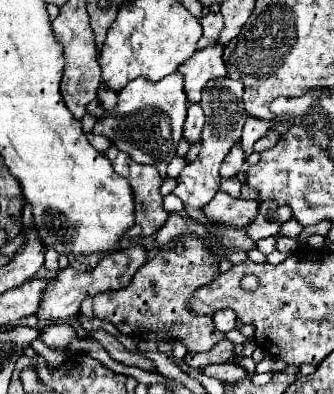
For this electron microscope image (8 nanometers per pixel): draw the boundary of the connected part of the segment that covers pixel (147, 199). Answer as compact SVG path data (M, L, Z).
M110 145L106 151L104 151L104 155L112 161L112 167L114 167L114 171L120 175L120 177L124 177L128 183L130 183L130 187L132 187L132 193L134 193L134 225L126 231L126 237L148 237L148 235L152 235L156 229L160 229L164 223L166 223L166 219L168 219L168 213L164 211L164 207L162 207L162 195L160 195L160 183L162 183L162 177L160 177L160 173L158 173L158 169L154 167L154 165L142 165L142 163L136 163L136 161L132 161L130 159L130 155L126 155L124 151L118 151L118 147L114 147L114 145Z

